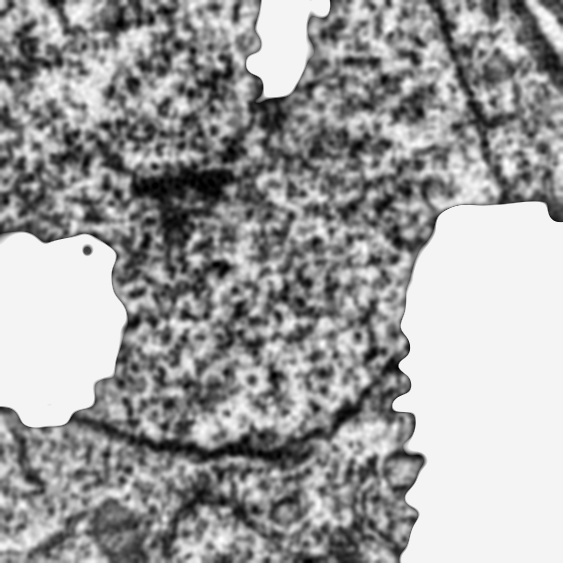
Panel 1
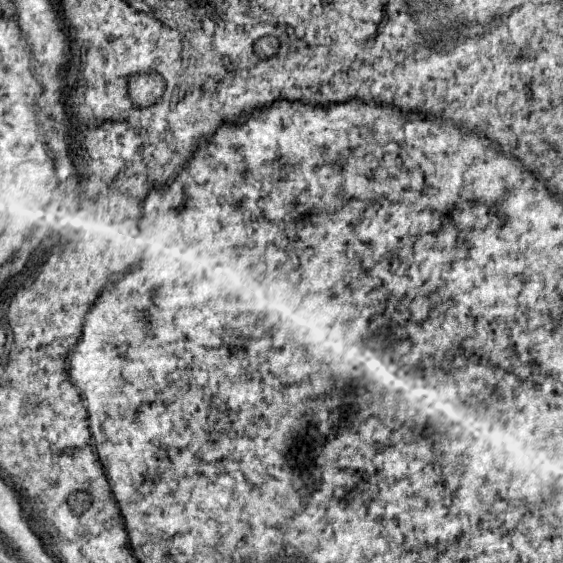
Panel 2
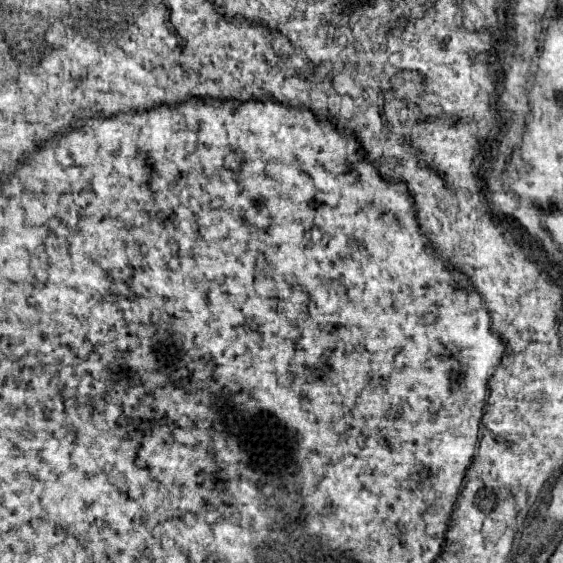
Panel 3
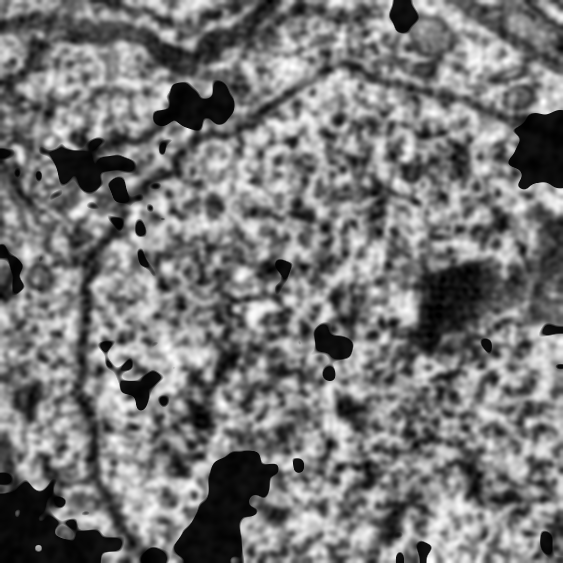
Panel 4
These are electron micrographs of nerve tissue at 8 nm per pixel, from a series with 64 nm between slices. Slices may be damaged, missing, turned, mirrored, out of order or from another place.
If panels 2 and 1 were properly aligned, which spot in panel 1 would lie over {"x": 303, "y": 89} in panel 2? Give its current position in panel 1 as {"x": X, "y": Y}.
{"x": 248, "y": 470}

